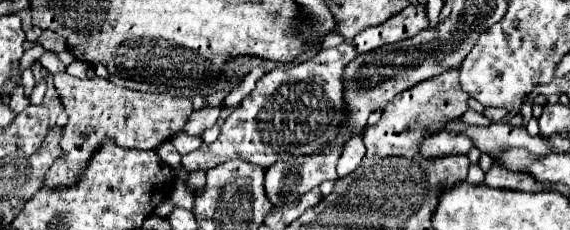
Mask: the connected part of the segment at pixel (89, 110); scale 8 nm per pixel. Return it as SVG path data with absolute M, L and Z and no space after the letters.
M55 74L55 88L63 110L69 116L61 136L63 154L45 174L45 186L71 186L79 178L79 170L87 166L91 154L99 150L105 138L111 138L117 146L133 150L155 150L161 142L173 138L191 116L191 98L177 98L171 94L147 94L121 88L109 80L93 78L79 80L69 74Z

